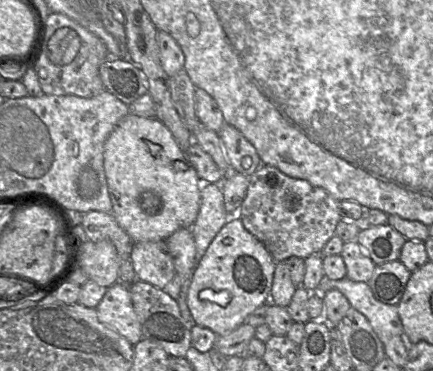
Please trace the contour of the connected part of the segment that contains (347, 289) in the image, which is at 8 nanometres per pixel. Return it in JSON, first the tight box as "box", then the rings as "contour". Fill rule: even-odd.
{"box":[317,276,404,344],"contour":[[[325,276],[317,292],[323,294],[332,289],[340,291],[348,299],[350,305],[368,319],[383,344],[393,336],[404,337],[398,306],[376,299],[367,282],[356,282],[347,277],[333,280]]]}

